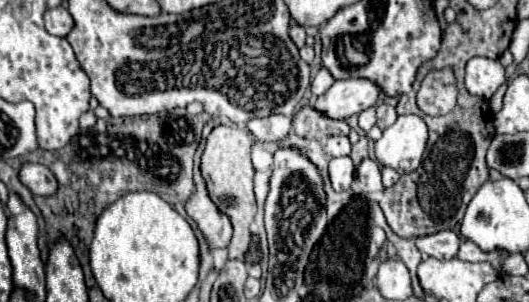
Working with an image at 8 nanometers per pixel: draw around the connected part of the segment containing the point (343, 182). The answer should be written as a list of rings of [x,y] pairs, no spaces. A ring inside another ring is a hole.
[[[341,156],[341,158],[331,158],[329,162],[329,176],[331,176],[331,184],[333,188],[339,190],[347,190],[355,178],[355,164],[349,156]]]

